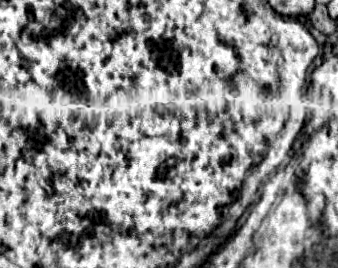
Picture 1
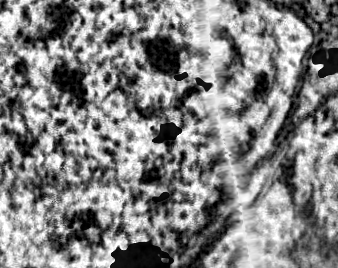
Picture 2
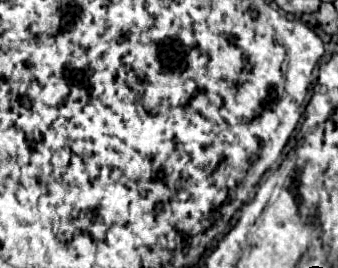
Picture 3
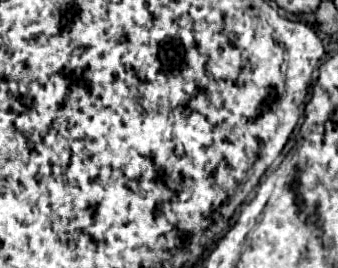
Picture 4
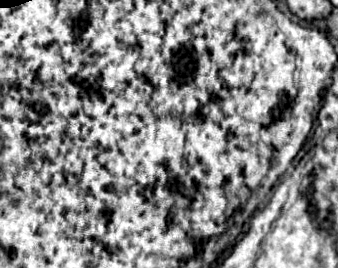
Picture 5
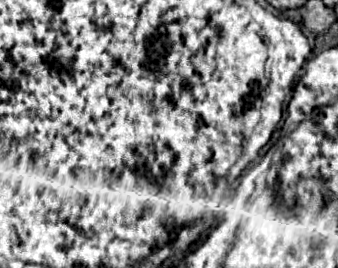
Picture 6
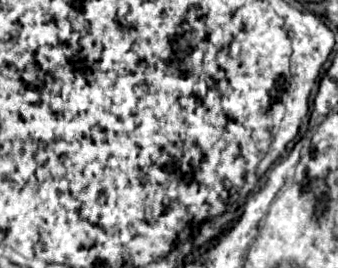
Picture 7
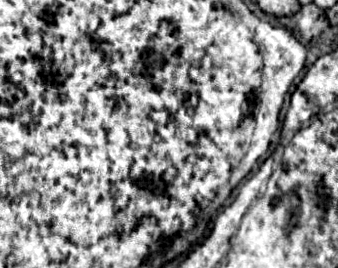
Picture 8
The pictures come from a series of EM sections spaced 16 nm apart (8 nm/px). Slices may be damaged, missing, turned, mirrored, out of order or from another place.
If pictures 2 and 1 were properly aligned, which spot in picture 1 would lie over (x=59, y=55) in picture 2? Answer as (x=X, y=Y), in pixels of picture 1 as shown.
(x=62, y=52)

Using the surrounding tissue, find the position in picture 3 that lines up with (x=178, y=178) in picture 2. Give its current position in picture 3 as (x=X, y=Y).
(x=184, y=178)

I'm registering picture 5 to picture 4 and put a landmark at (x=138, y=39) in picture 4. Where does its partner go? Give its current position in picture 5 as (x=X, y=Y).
(x=151, y=47)

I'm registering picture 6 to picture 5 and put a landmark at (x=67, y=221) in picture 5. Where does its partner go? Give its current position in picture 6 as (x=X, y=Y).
(x=42, y=202)

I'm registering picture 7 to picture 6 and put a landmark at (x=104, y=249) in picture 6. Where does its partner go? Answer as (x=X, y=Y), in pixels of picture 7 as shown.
(x=126, y=246)

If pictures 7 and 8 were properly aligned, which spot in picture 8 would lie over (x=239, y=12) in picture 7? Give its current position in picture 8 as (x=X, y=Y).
(x=210, y=27)

